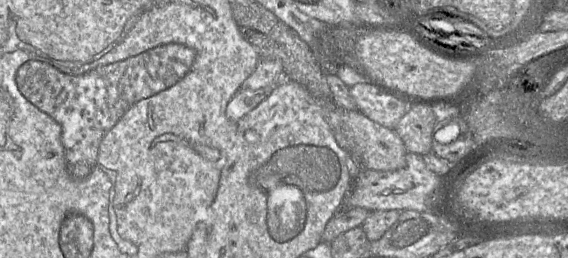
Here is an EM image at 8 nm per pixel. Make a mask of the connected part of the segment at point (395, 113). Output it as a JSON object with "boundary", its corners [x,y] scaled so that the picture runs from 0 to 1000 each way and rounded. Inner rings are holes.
{"boundary":[[[630,322],[614,341],[629,426],[651,465],[683,500],[697,500],[718,426],[720,399],[680,364],[650,322]]]}

